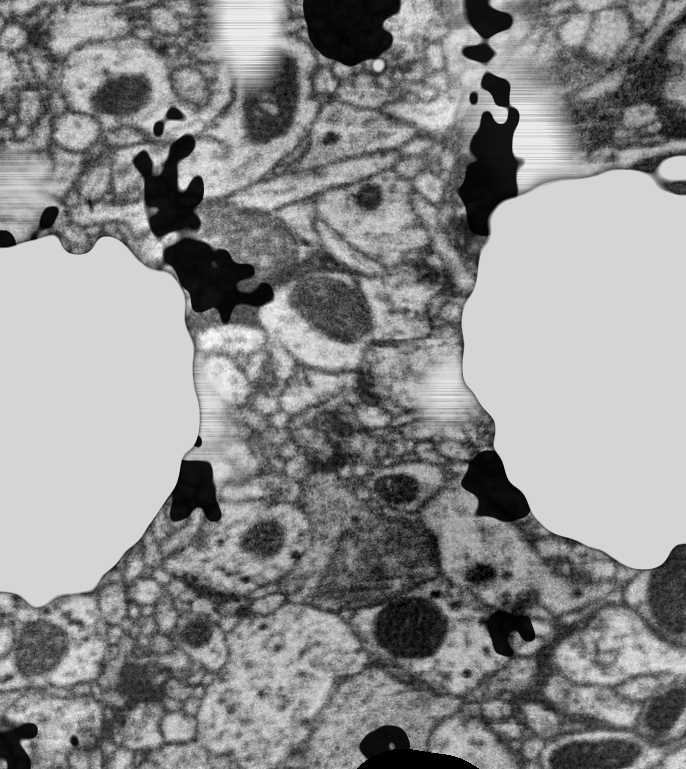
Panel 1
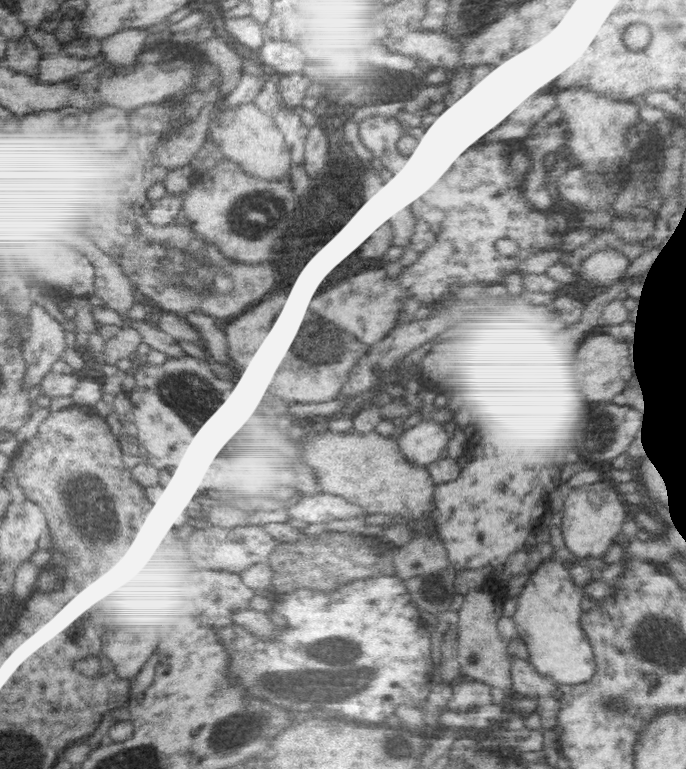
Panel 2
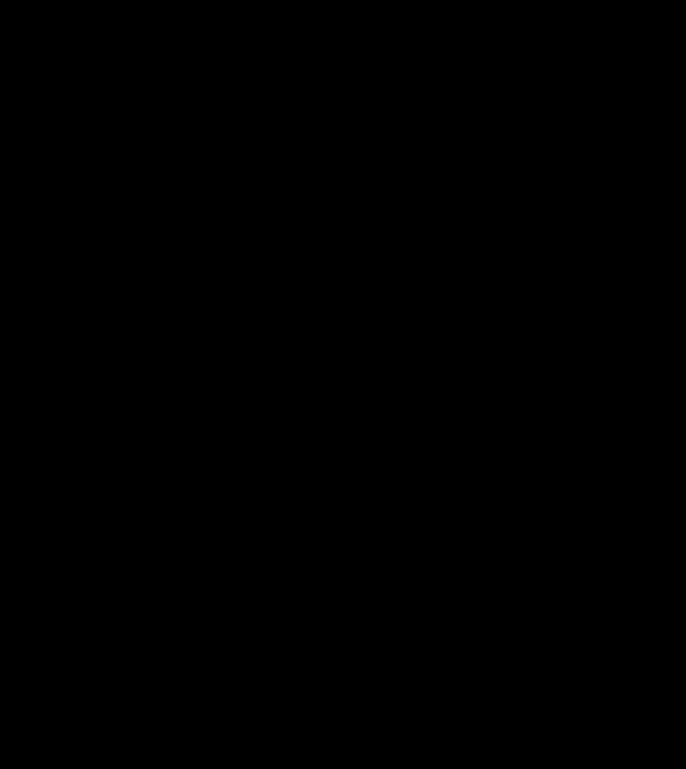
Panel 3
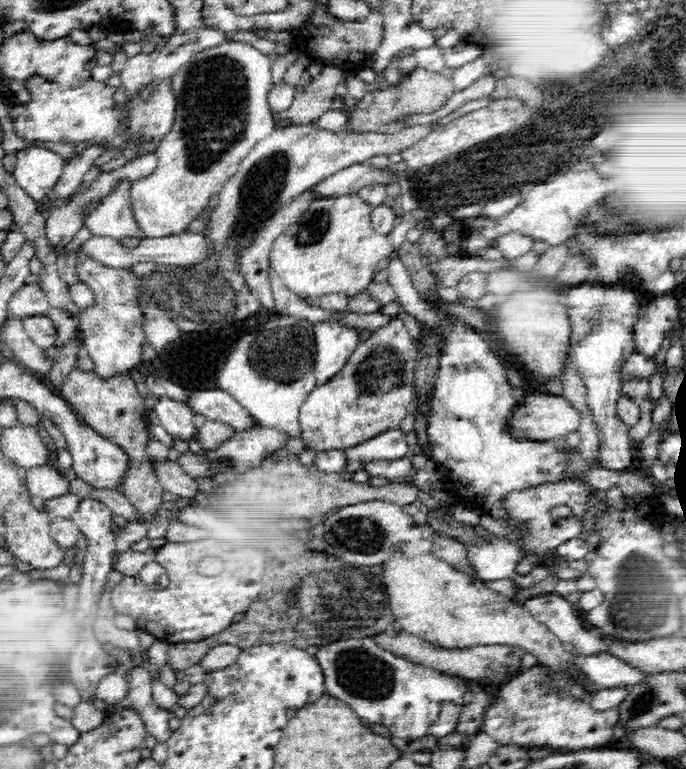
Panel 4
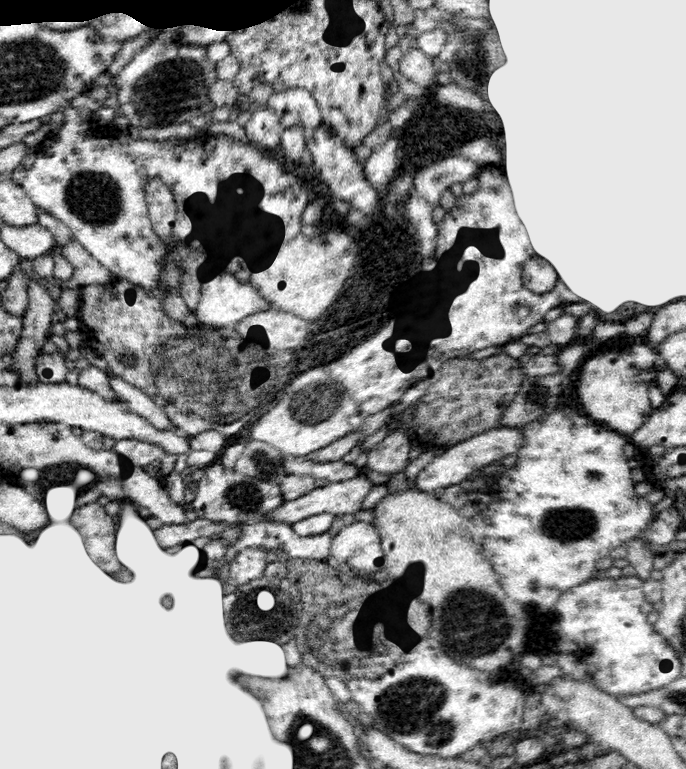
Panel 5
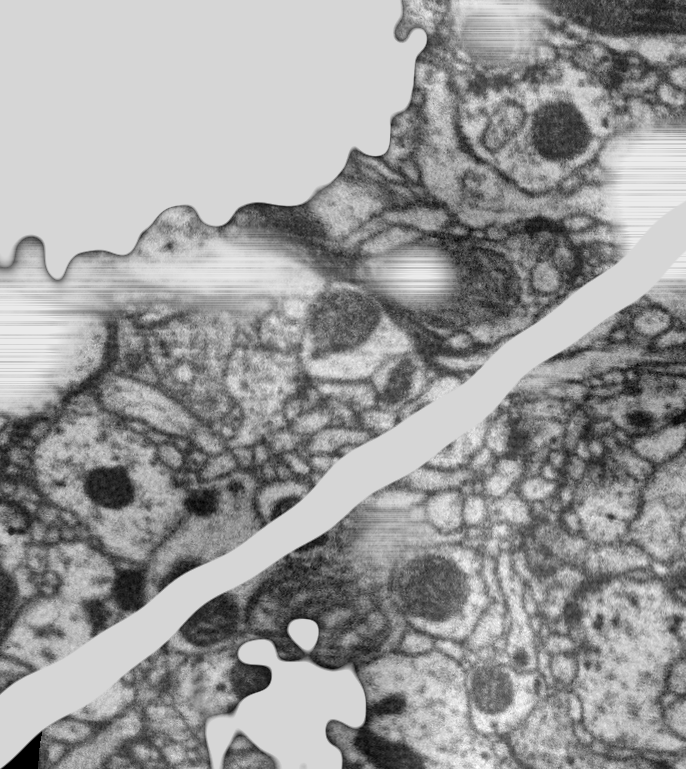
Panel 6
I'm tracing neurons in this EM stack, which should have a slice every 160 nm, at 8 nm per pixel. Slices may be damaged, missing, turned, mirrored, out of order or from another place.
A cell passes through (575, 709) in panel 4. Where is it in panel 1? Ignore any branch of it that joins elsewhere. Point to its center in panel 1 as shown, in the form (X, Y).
(603, 705)

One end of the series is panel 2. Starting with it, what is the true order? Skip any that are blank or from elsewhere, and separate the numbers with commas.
2, 5, 6, 1, 4

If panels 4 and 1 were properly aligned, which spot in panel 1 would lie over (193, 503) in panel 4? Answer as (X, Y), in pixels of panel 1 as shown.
(239, 455)

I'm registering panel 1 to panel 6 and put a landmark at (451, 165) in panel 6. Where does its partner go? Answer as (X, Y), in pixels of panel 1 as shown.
(250, 139)

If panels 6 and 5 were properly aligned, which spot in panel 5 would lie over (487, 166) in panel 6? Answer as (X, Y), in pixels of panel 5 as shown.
(175, 235)

